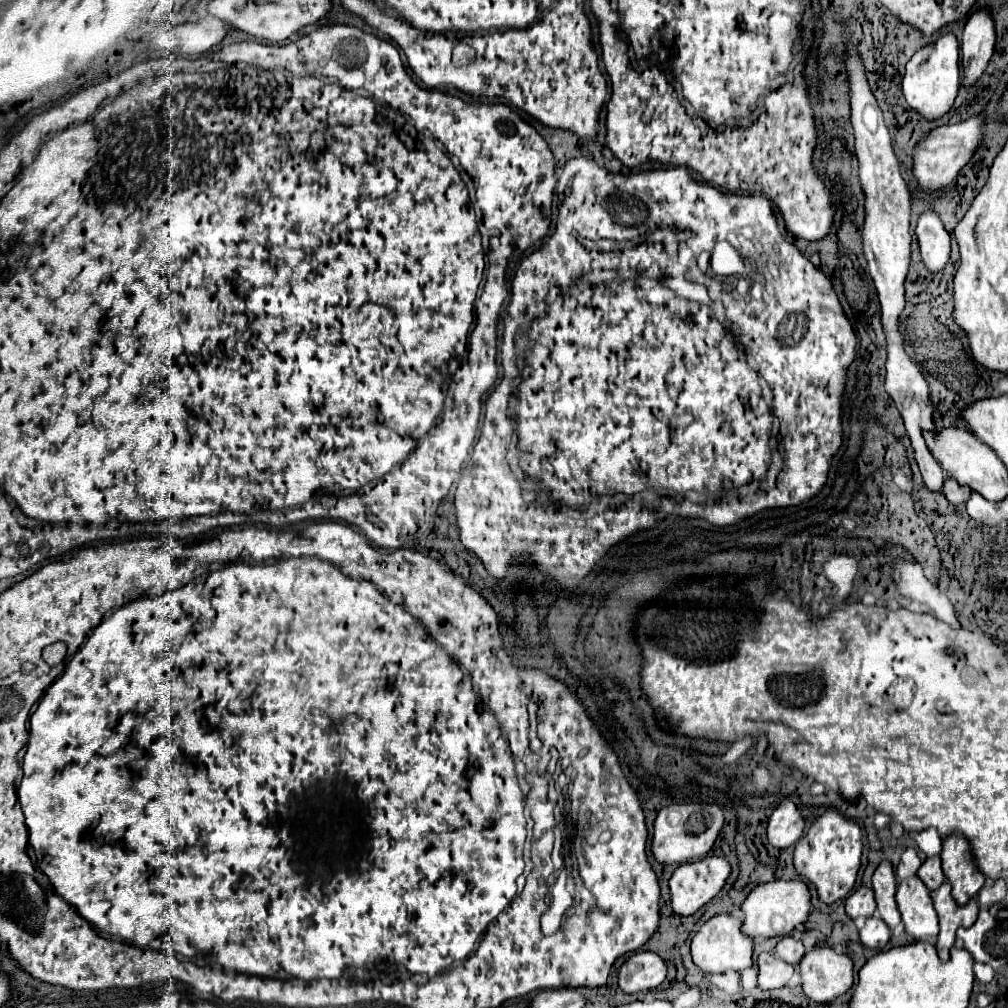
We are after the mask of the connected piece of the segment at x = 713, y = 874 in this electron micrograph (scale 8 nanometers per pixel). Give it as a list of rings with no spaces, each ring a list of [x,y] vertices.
[[[708,856],[678,866],[670,878],[674,912],[690,916],[700,910],[724,888],[730,872],[730,864],[722,856]]]

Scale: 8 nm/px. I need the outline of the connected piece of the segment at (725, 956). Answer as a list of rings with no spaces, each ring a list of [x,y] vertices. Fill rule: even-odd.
[[[718,914],[710,918],[698,934],[692,938],[692,960],[694,964],[706,972],[706,974],[720,974],[728,970],[744,970],[752,966],[752,954],[754,954],[754,942],[750,936],[742,934],[742,920],[732,914]]]

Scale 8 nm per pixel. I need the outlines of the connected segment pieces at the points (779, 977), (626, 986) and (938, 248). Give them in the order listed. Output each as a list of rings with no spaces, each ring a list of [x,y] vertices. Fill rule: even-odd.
[[[762,952],[758,956],[758,966],[760,966],[758,986],[762,990],[786,986],[786,982],[790,980],[790,976],[794,972],[794,968],[790,964],[786,964],[784,960],[780,960],[780,958],[776,958],[774,954],[768,954],[768,952]]]
[[[636,952],[620,968],[618,986],[632,994],[658,988],[668,974],[666,962],[654,952]]]
[[[932,210],[922,212],[916,226],[922,260],[930,272],[940,272],[950,258],[950,234],[944,230],[940,216]]]

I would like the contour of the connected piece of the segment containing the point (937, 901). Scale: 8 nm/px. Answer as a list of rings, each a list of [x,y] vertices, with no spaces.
[[[944,882],[938,890],[934,890],[932,898],[940,918],[940,934],[936,940],[936,948],[938,948],[940,960],[946,962],[950,958],[950,948],[954,946],[954,940],[956,940],[956,930],[960,926],[970,928],[974,924],[974,918],[978,918],[978,902],[976,898],[972,898],[962,906],[956,904],[956,900],[952,898],[950,882]]]

